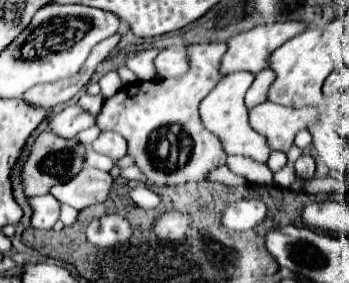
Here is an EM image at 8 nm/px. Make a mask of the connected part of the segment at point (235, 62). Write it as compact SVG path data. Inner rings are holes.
M289 20L289 22L273 22L255 26L247 32L235 34L227 40L227 54L221 64L221 74L229 74L235 70L247 70L247 72L261 72L269 68L269 54L283 46L293 36L301 34L305 30L305 22Z

